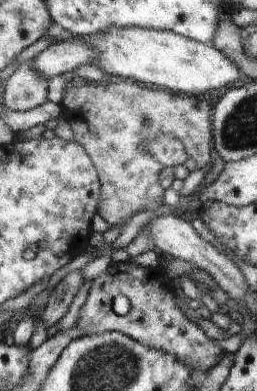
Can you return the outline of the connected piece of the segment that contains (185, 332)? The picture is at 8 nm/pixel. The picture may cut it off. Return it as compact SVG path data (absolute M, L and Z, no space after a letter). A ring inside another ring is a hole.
M111 262L105 273L97 275L89 286L86 301L80 307L75 321L82 336L102 332L120 332L150 349L158 349L174 355L180 363L188 365L198 374L204 374L215 366L224 353L208 338L202 329L188 321L174 302L171 281L160 267L144 268L128 262ZM122 295L129 301L129 310L119 316L112 312L112 299Z

